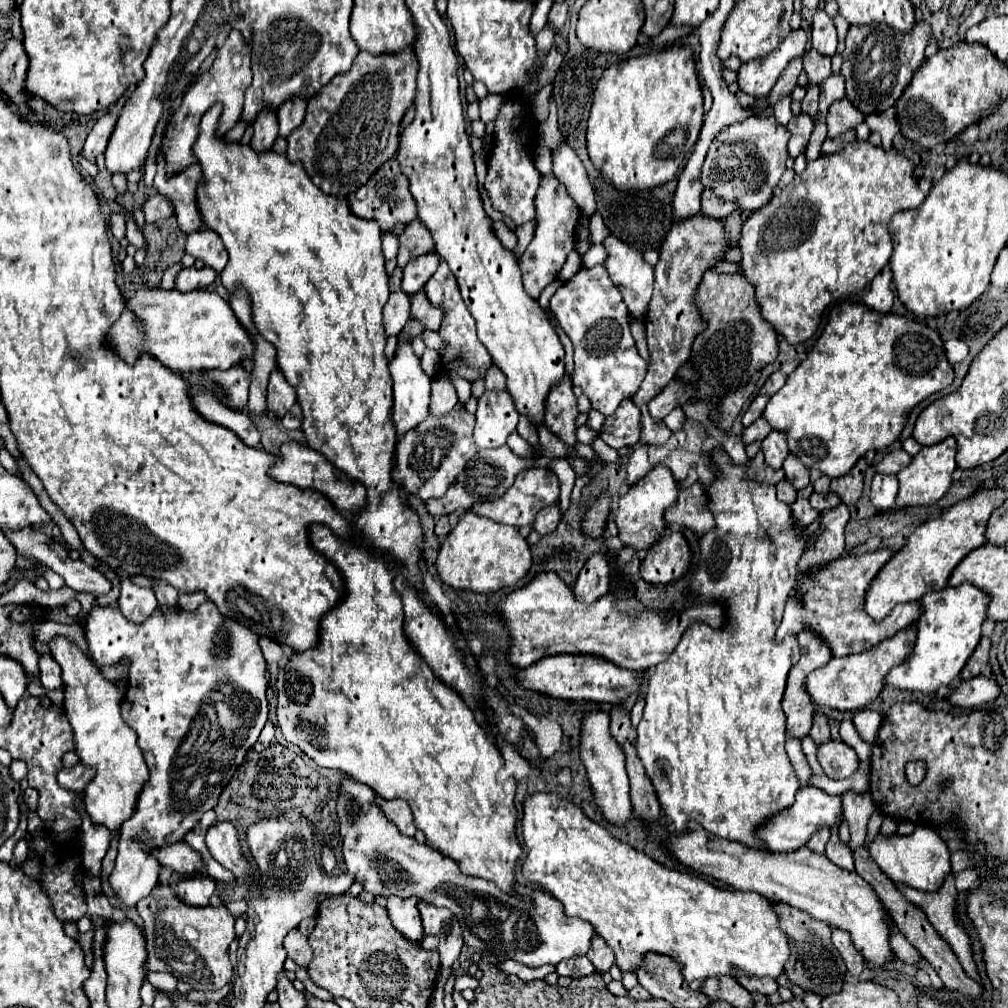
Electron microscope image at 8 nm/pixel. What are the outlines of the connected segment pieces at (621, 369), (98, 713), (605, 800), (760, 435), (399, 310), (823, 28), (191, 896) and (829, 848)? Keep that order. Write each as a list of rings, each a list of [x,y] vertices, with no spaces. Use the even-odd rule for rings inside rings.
[[[605,266],[581,268],[551,298],[551,312],[573,342],[575,372],[573,384],[583,390],[591,406],[609,416],[621,400],[631,398],[647,374],[647,362],[639,356],[629,332],[629,312],[619,288],[607,276]]]
[[[57,636],[47,646],[55,662],[61,666],[65,692],[63,708],[75,734],[75,752],[79,754],[81,764],[97,768],[97,776],[83,796],[85,810],[95,826],[105,826],[111,830],[111,836],[117,836],[123,820],[129,820],[131,812],[135,812],[135,800],[143,784],[149,780],[147,764],[137,746],[137,736],[121,718],[119,702],[123,694],[73,640]]]
[[[591,710],[585,712],[581,722],[581,744],[579,744],[581,760],[587,768],[589,782],[593,786],[595,802],[601,808],[603,816],[611,824],[623,824],[627,822],[631,814],[631,802],[629,802],[629,780],[625,772],[625,756],[619,748],[617,740],[609,732],[609,712],[603,710]]]
[[[765,418],[755,420],[755,422],[753,422],[751,426],[747,426],[745,432],[743,432],[743,442],[745,442],[745,446],[749,446],[749,444],[753,444],[753,442],[761,442],[771,430],[773,430],[773,428],[767,424]]]
[[[403,290],[391,292],[389,302],[383,310],[383,320],[385,320],[385,332],[387,336],[397,336],[403,326],[409,320],[409,312],[411,312],[411,302],[409,296]]]
[[[819,8],[813,16],[811,34],[813,34],[813,48],[815,50],[819,50],[821,54],[827,54],[827,56],[835,54],[837,32],[833,26],[833,18],[823,8]]]
[[[193,876],[193,878],[183,878],[175,884],[177,896],[191,904],[191,906],[207,906],[211,894],[215,892],[215,880],[211,876]]]
[[[841,821],[836,823],[836,825],[831,829],[829,842],[827,842],[827,846],[825,846],[825,856],[827,856],[833,864],[837,864],[839,868],[851,872],[851,870],[853,870],[853,856],[851,856],[849,846],[841,844],[841,840],[839,840],[838,831],[840,824]]]

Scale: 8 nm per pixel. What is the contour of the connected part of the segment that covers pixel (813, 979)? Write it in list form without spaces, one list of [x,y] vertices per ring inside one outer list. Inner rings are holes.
[[[773,902],[773,908],[779,916],[779,926],[783,928],[785,936],[789,940],[789,948],[791,948],[791,956],[789,956],[787,968],[785,968],[785,974],[789,976],[789,980],[793,984],[801,986],[803,990],[811,990],[819,996],[841,992],[841,988],[845,984],[847,968],[845,968],[837,948],[831,942],[831,928],[827,924],[823,924],[821,920],[807,916],[807,912],[799,910],[799,908],[791,908],[789,904],[783,906],[783,902]]]

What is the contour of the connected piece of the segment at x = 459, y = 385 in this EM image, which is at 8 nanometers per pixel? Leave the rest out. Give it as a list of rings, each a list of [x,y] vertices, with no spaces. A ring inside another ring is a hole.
[[[455,376],[455,390],[457,390],[457,396],[459,396],[459,402],[467,402],[469,396],[471,396],[471,384],[469,380],[459,380],[459,376]]]

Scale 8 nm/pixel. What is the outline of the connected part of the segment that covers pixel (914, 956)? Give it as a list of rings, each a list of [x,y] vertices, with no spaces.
[[[891,924],[891,938],[889,938],[889,944],[891,944],[893,952],[895,952],[901,960],[905,960],[905,962],[909,962],[909,964],[915,964],[915,962],[919,960],[919,952],[907,942],[907,938],[897,930],[895,924]]]

